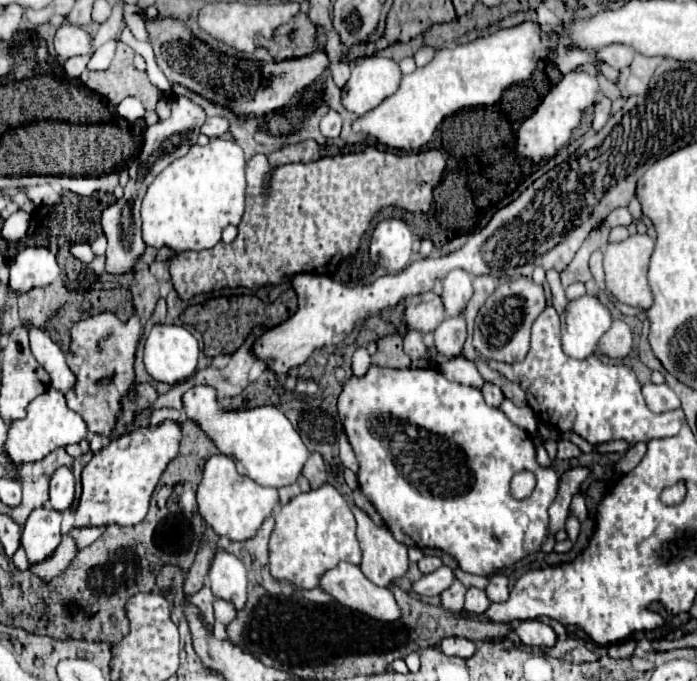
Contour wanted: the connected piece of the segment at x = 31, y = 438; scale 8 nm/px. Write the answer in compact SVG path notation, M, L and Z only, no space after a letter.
M48 388L42 396L34 398L28 404L26 418L14 420L14 422L8 424L8 438L6 438L6 444L4 444L4 452L14 464L36 462L36 460L42 460L46 454L50 454L52 450L60 448L60 446L78 444L86 436L88 436L86 422L74 410L68 408L64 394L56 388Z

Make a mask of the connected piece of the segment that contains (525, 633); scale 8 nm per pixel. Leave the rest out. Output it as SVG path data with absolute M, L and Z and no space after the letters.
M520 620L514 624L514 632L518 634L524 646L552 646L556 642L556 632L540 620Z

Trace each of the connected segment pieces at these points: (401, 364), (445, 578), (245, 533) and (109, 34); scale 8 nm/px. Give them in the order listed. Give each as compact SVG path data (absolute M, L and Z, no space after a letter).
M400 334L378 338L376 362L392 362L392 368L410 368L410 358L402 350Z
M442 566L430 574L424 574L420 580L416 580L412 584L412 592L420 596L436 596L436 594L442 594L452 582L454 582L452 568Z
M216 454L206 460L202 482L196 492L198 510L202 518L214 528L218 536L226 536L230 540L250 540L256 530L262 526L262 522L272 514L274 504L278 502L278 490L276 488L264 488L256 482L252 482L246 476L240 476L236 472L234 460Z
M116 10L112 16L114 16L114 18L110 18L110 20L104 22L104 24L100 24L96 36L92 36L90 46L92 46L94 50L98 50L104 42L116 38L116 34L118 34L118 30L120 30L120 26L122 26L122 14L120 14L120 10Z

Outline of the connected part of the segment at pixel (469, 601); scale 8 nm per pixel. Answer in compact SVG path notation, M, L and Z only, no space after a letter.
M470 588L470 590L468 590L468 594L466 594L466 604L464 604L464 608L466 608L468 612L482 614L488 606L490 606L490 600L488 600L488 596L486 596L484 590L480 590L480 588Z

